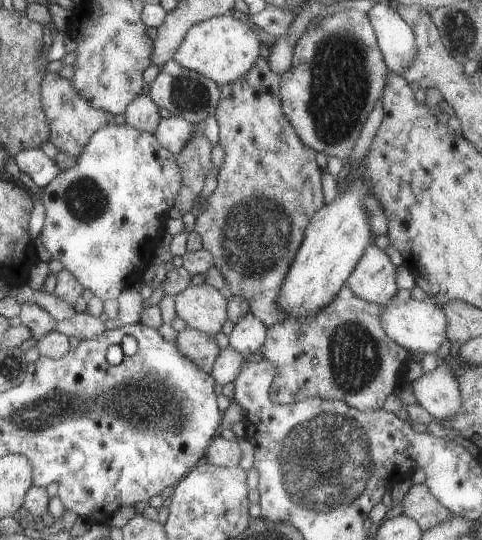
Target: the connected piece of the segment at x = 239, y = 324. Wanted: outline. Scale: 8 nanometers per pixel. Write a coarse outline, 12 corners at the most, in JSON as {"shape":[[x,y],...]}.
{"shape":[[252,313],[239,318],[229,345],[243,358],[258,352],[267,327]]}

